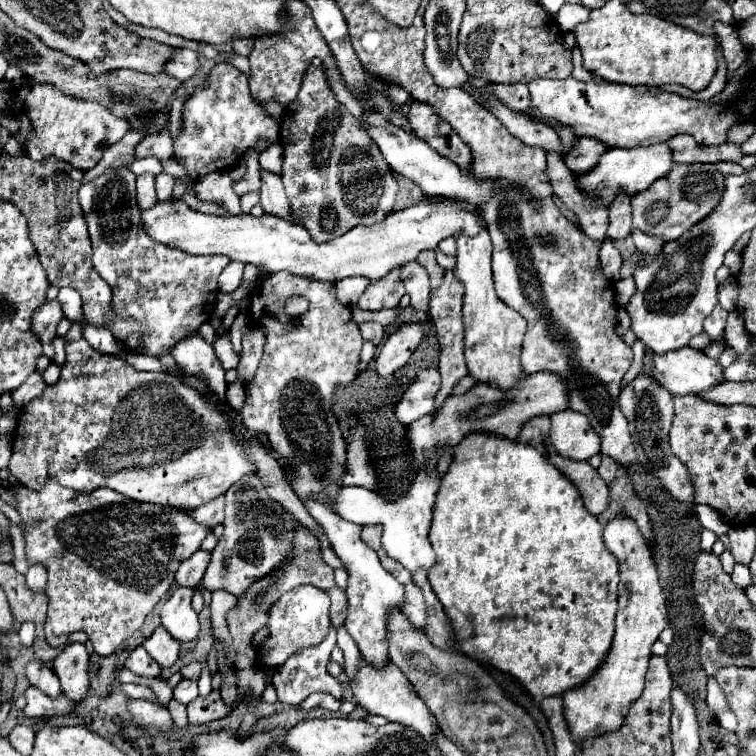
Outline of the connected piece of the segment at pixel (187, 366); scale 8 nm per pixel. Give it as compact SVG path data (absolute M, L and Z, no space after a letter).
M193 334L191 338L183 338L171 348L171 354L181 372L201 378L219 398L225 398L227 382L223 378L225 370L221 368L213 346L201 334Z

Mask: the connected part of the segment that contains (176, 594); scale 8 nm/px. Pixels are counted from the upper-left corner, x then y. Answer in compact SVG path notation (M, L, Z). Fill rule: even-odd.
M175 588L161 610L161 624L179 642L191 642L199 634L199 618L191 608L191 594L193 588Z

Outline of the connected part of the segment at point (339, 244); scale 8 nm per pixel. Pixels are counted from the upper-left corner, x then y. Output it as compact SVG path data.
M421 200L405 210L391 212L375 226L355 226L347 234L325 244L315 244L303 226L283 222L275 216L255 218L251 214L203 214L191 210L185 202L159 202L155 208L145 210L143 226L153 240L181 248L189 254L225 254L233 262L251 262L269 272L287 270L291 274L299 274L301 278L339 282L347 276L363 276L369 280L383 278L389 270L401 266L403 262L415 260L419 252L437 248L443 238L455 234L475 236L487 224L483 222L483 212L479 208L463 210L451 200Z

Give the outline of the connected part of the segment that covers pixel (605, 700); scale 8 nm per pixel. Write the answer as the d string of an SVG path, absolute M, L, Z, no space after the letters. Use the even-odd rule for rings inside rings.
M617 514L605 524L605 544L611 554L619 560L619 586L617 586L617 614L615 614L615 636L611 648L589 680L581 686L571 688L563 694L563 710L569 730L575 740L599 736L617 730L623 724L629 704L643 692L645 672L651 656L651 646L659 634L667 628L667 606L665 594L659 586L659 574L655 558L643 540L633 518Z

